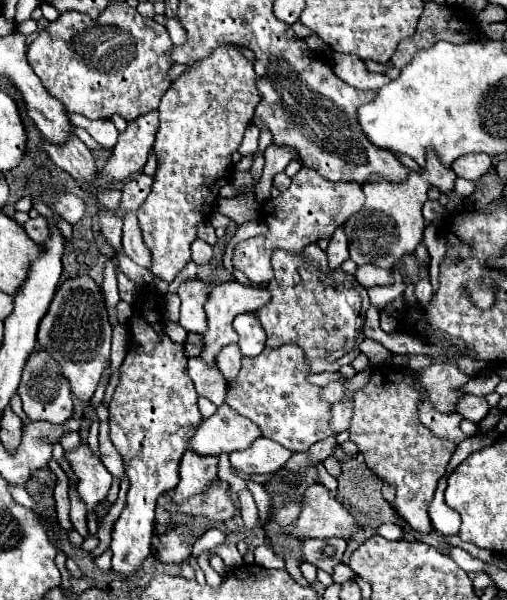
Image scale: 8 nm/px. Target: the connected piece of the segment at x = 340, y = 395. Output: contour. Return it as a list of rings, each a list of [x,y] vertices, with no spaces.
[[[342,377],[340,381],[334,381],[334,383],[326,385],[326,387],[322,387],[320,399],[324,399],[324,401],[330,403],[330,405],[334,405],[334,403],[338,403],[338,401],[346,401],[346,383],[348,383],[348,381],[350,381],[350,379]]]

